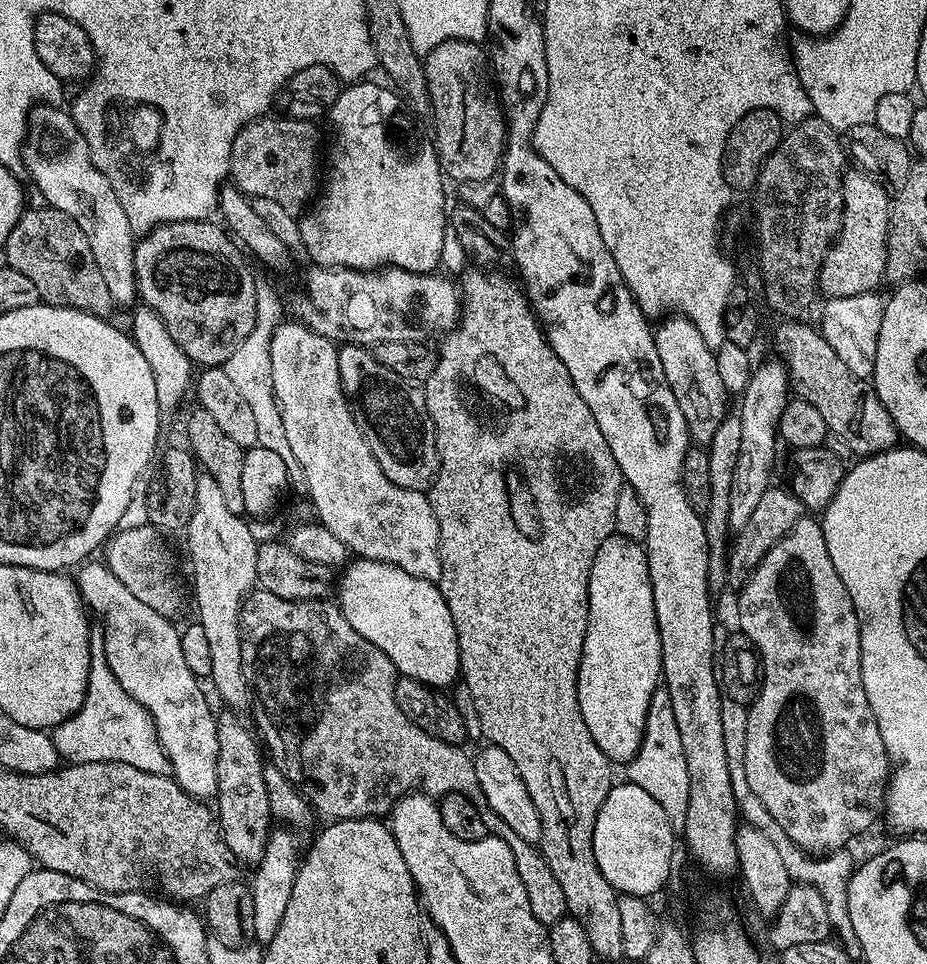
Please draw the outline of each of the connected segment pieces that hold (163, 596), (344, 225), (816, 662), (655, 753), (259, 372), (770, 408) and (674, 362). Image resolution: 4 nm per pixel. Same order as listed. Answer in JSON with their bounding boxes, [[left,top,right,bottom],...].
[[103,524,184,621],[299,83,446,273],[738,518,890,854],[626,686,690,833],[223,283,306,489],[729,359,790,530],[654,314,730,446]]

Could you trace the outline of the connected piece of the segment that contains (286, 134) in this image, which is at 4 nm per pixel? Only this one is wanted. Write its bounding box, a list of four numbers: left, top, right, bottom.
[230,114,322,214]

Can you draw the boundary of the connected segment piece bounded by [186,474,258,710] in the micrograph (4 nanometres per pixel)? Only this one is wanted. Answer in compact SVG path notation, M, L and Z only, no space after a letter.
M207 474L197 475L194 514L186 529L188 556L192 559L192 580L196 583L196 604L200 607L198 622L206 634L206 643L210 645L210 683L232 710L240 710L250 700L246 670L242 666L240 611L244 599L256 584L258 539L248 529L247 523L249 521L243 515L232 512L230 506L226 506L214 478Z

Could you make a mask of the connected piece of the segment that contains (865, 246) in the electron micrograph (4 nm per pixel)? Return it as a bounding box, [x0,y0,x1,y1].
[819,170,890,298]

